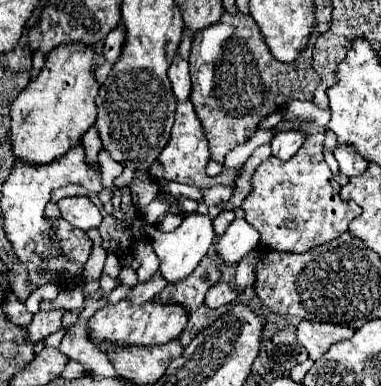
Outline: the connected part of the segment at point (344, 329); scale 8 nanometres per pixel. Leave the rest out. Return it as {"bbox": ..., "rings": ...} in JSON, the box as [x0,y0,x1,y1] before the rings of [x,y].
{"bbox":[297,320,355,360],"rings":[[[303,320],[297,326],[297,338],[305,346],[311,360],[319,360],[329,350],[331,344],[351,338],[353,332],[355,330],[349,326],[321,324],[321,322],[309,322],[309,320]]]}

